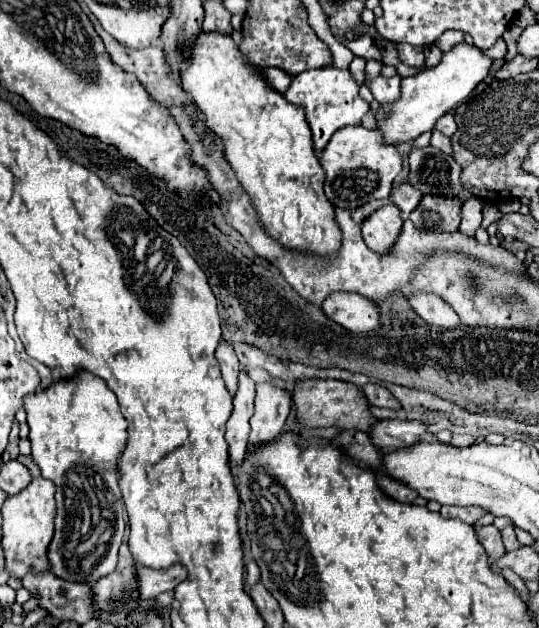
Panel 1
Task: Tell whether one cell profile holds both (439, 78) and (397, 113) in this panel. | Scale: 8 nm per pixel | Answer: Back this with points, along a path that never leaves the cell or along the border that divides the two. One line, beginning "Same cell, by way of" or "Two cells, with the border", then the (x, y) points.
Same cell, by way of (403, 109)

